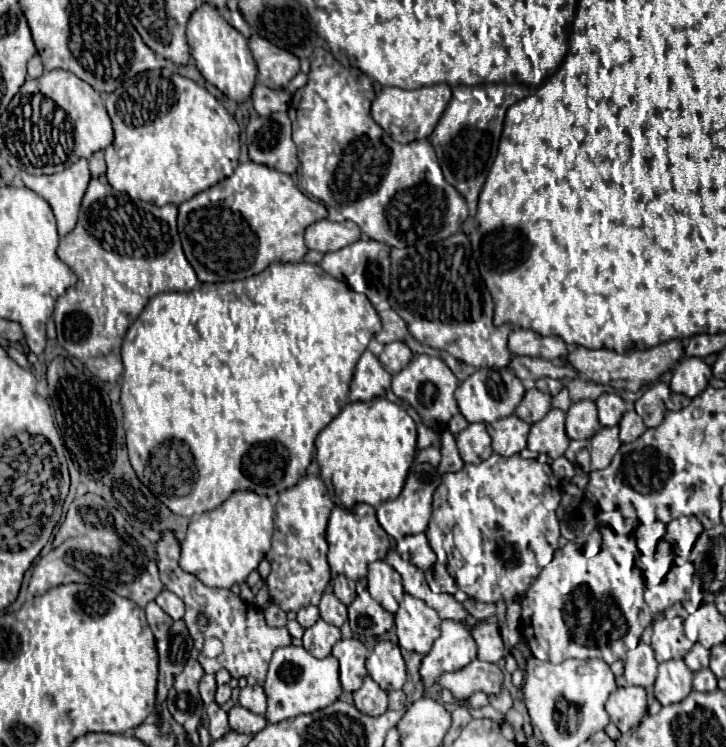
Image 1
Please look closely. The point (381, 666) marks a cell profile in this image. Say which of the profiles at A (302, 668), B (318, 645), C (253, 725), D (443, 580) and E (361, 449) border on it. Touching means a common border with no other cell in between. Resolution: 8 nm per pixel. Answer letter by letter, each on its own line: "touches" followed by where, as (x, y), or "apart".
A: apart
B: apart
C: apart
D: apart
E: apart

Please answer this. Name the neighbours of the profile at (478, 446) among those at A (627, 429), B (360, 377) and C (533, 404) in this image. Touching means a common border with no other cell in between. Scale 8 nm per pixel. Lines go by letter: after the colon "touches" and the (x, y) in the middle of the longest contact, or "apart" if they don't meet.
A: apart
B: apart
C: apart

